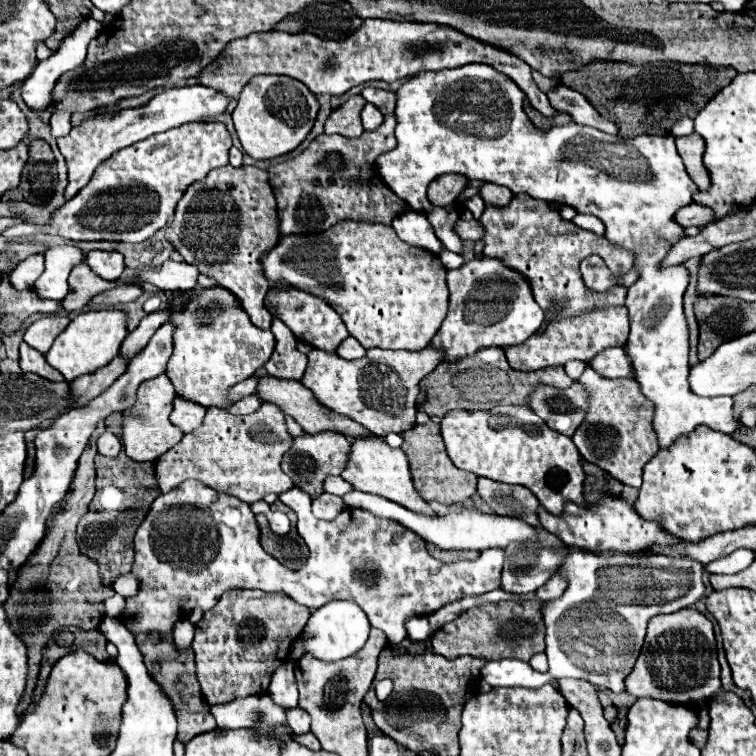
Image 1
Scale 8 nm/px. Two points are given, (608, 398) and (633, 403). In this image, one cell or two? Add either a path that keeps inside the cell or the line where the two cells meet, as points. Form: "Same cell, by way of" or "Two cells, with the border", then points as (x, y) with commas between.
Same cell, by way of (621, 401)

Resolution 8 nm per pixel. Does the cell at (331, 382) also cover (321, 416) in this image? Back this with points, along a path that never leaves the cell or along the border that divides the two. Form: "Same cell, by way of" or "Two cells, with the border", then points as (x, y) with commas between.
Two cells, with the border (301, 381), (306, 388), (312, 390), (314, 396), (324, 406), (360, 424)

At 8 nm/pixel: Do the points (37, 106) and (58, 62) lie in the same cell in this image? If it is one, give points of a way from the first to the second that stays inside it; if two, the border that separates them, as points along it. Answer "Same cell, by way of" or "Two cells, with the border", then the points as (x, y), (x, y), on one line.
Same cell, by way of (43, 71)

